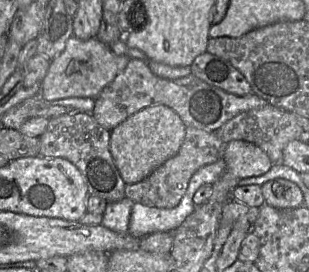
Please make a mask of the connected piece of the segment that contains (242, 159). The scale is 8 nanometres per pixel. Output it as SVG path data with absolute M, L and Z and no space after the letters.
M242 140L227 143L223 158L225 171L213 184L213 192L207 202L227 202L241 179L263 175L273 165L262 149Z

